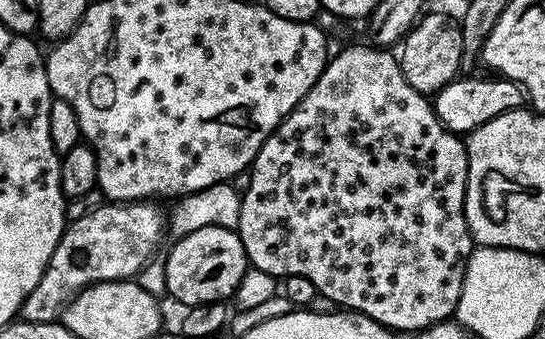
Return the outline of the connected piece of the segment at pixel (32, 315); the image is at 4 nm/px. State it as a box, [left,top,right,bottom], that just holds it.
[21,200,168,323]

